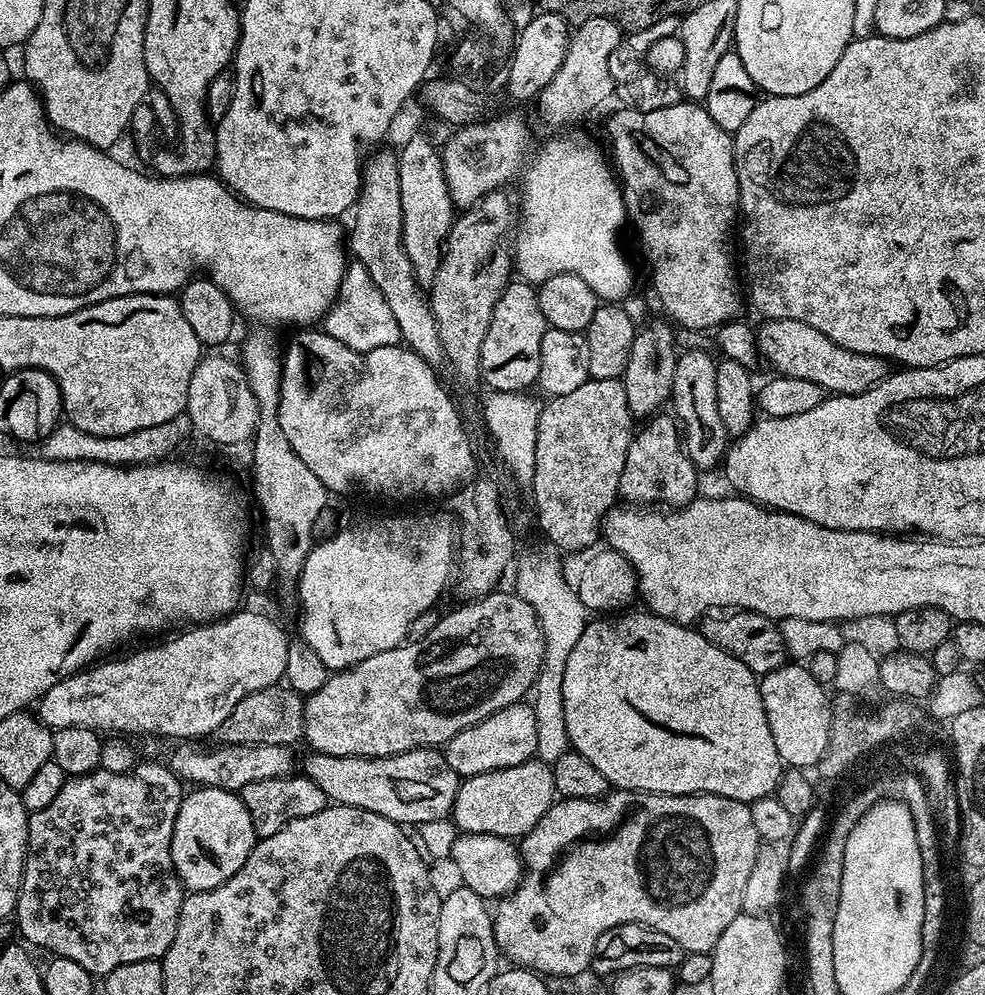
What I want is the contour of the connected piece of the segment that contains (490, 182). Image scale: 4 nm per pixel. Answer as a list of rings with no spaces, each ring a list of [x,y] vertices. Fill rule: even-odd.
[[[496,116],[493,118],[493,120],[491,120],[491,118],[485,118],[475,124],[466,124],[457,127],[453,132],[456,133],[449,138],[448,145],[443,145],[442,148],[442,155],[444,158],[444,177],[448,183],[450,198],[452,199],[453,205],[455,205],[457,209],[463,210],[476,203],[476,201],[482,199],[487,192],[495,192],[497,190],[503,189],[505,187],[504,183],[506,183],[507,180],[512,180],[515,178],[516,171],[518,171],[520,168],[520,159],[522,159],[524,156],[524,147],[526,147],[528,144],[528,128],[516,116]]]

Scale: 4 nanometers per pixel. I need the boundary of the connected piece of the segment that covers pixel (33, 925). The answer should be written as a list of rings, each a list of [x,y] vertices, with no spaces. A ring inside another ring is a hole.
[[[140,762],[130,772],[97,770],[69,776],[46,810],[29,815],[28,853],[24,855],[24,877],[14,913],[15,927],[20,927],[29,945],[48,948],[52,936],[57,936],[68,947],[62,955],[78,962],[78,966],[86,966],[93,978],[108,976],[110,970],[118,970],[126,962],[164,957],[170,942],[174,942],[178,914],[186,895],[172,865],[174,822],[186,795],[180,787],[180,777],[167,763]]]

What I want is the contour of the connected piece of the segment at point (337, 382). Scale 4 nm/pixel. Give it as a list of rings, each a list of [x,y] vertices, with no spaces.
[[[300,330],[296,337],[288,344],[288,349],[285,350],[284,356],[282,352],[282,363],[280,366],[280,405],[278,406],[278,422],[281,423],[282,431],[286,434],[286,439],[290,442],[290,446],[294,450],[294,454],[298,456],[306,465],[311,469],[312,473],[315,473],[315,477],[319,479],[328,488],[329,493],[336,494],[336,492],[369,492],[372,496],[389,496],[390,499],[396,500],[399,496],[440,496],[443,492],[452,492],[459,486],[463,480],[471,481],[473,479],[472,474],[476,470],[476,456],[472,453],[472,444],[468,441],[468,432],[464,429],[464,424],[460,421],[460,412],[456,409],[456,404],[452,401],[450,393],[444,389],[442,381],[436,377],[437,369],[433,365],[427,364],[425,360],[418,354],[414,354],[411,348],[407,346],[388,345],[382,346],[380,349],[372,349],[369,352],[355,352],[350,346],[343,345],[338,338],[332,337],[325,330],[319,330],[319,332],[312,332],[316,330]]]

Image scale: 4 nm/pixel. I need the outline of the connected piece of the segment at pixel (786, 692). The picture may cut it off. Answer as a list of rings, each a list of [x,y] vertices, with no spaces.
[[[785,662],[778,670],[759,677],[759,682],[766,722],[770,722],[770,734],[774,734],[780,759],[792,770],[815,769],[826,754],[831,732],[833,705],[828,704],[825,685],[814,682],[800,662]]]

